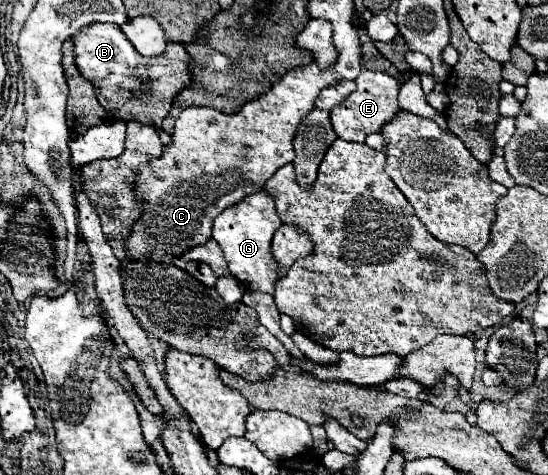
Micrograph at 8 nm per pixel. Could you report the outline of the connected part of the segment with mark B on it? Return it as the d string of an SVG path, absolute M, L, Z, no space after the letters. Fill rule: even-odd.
M92 23L84 29L80 29L74 37L74 61L88 81L92 81L98 87L98 101L106 109L106 115L110 119L122 119L122 121L142 121L144 125L154 125L158 133L162 133L162 121L168 115L174 97L190 85L190 55L186 53L184 43L168 43L166 51L156 57L142 57L126 39L122 29L112 23Z

